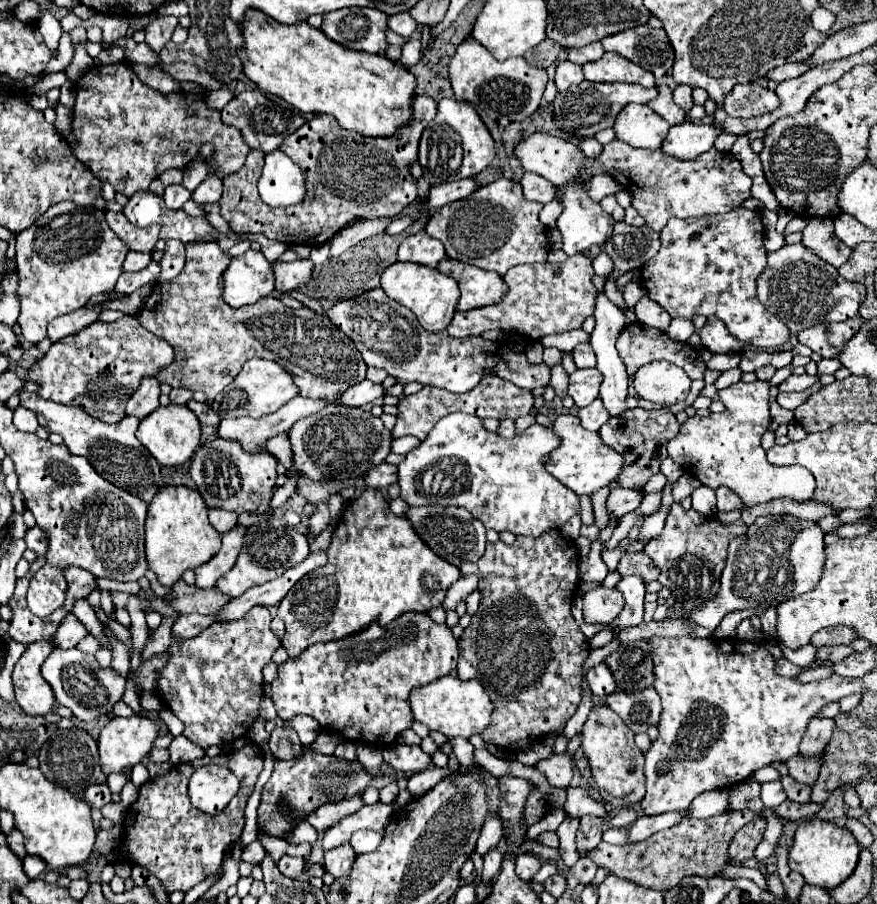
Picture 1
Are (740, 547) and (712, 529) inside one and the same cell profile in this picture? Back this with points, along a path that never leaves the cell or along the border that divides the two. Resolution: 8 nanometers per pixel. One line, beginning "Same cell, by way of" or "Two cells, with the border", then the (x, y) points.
Two cells, with the border (715, 596), (719, 591), (720, 575), (725, 569), (729, 544), (735, 538), (746, 534), (748, 527)

